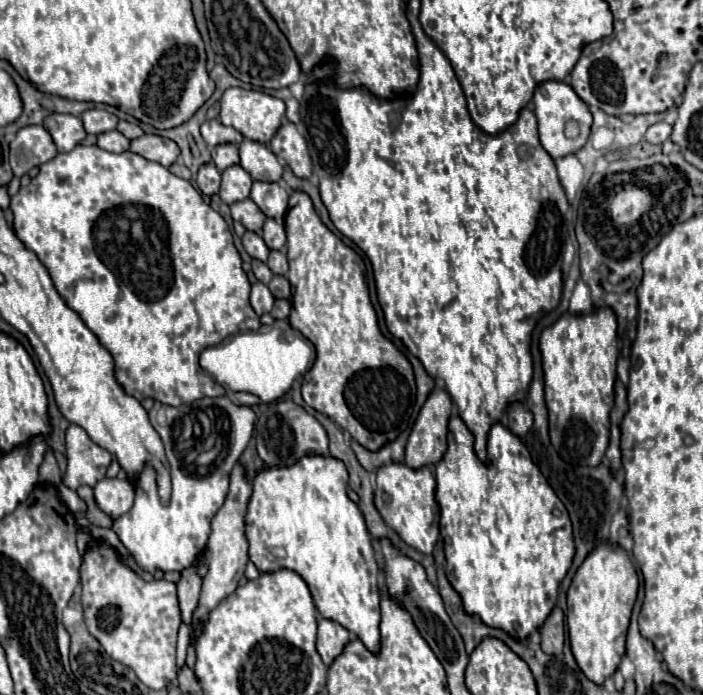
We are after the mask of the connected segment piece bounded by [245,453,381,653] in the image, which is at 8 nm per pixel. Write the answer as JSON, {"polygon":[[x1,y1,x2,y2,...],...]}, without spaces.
{"polygon":[[309,453,289,467,263,467,253,479,253,493,245,513,245,537,249,543,249,559,261,573,291,569,303,577,315,595,315,605,327,619,337,619,349,633,359,637,369,651,379,649,379,563,371,547,371,535,365,527,363,513,347,497,349,473,341,459,331,455]]}

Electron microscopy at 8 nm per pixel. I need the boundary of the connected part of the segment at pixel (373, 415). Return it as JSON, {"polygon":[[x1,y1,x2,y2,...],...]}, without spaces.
{"polygon":[[293,191,289,197,289,211,285,215,287,231,287,279,293,287,291,295,291,327,299,329,317,351,313,367,303,377,303,399,309,407,329,415,339,427,347,429,355,441,375,451,393,441,403,427,411,423,411,409,415,403,415,377,409,359,381,333,377,313,369,299,369,289,361,271,361,257,347,247,333,231,329,231,313,209,311,197,303,191]]}

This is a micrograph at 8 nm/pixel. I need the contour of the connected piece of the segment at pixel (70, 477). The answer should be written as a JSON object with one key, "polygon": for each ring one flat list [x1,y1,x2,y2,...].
{"polygon":[[69,425,67,429,67,471,63,485,77,489,79,485,93,487,105,477,111,463,111,453,97,443,93,443,85,429,79,425]]}

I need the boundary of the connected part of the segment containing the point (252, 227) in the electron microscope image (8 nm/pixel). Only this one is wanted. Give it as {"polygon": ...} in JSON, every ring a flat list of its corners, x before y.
{"polygon":[[243,199,231,205,231,215,233,221,239,221,247,231,257,231,257,235,263,233,263,223,265,223,265,213,251,201]]}

